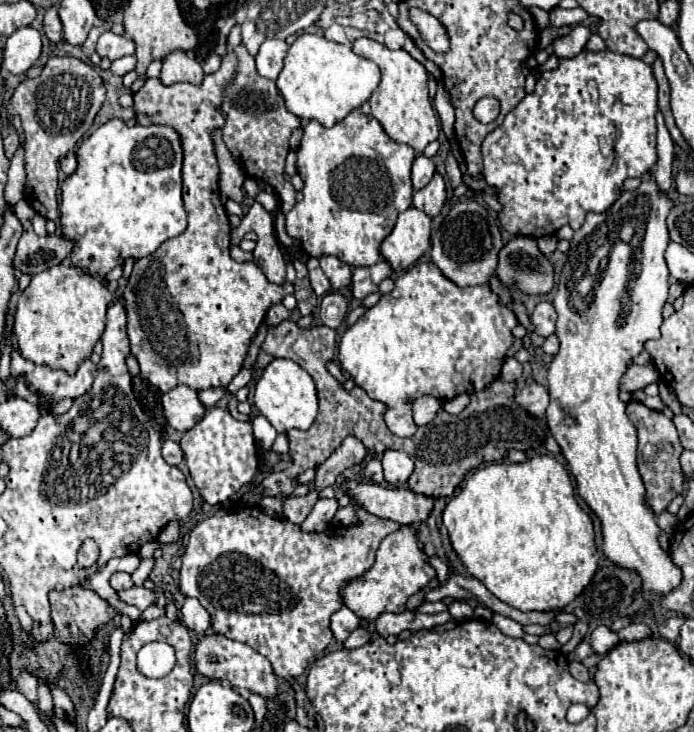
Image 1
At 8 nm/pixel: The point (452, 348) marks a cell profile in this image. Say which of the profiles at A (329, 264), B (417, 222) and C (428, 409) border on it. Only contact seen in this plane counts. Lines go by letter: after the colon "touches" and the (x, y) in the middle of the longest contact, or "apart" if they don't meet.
A: apart
B: touches (408, 269)
C: touches (418, 398)

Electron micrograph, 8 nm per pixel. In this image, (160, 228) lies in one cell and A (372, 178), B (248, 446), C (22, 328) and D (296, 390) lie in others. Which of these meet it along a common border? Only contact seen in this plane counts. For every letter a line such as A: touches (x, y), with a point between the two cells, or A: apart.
A: apart
B: apart
C: touches (88, 270)
D: apart

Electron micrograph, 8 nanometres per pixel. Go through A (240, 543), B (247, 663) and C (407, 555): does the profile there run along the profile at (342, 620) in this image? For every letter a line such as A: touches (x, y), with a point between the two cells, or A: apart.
A: touches (329, 621)
B: apart
C: touches (352, 611)

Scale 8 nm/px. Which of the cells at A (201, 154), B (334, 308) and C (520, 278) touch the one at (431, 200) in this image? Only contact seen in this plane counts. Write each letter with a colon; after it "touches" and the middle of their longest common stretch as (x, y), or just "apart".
A: apart
B: apart
C: apart

